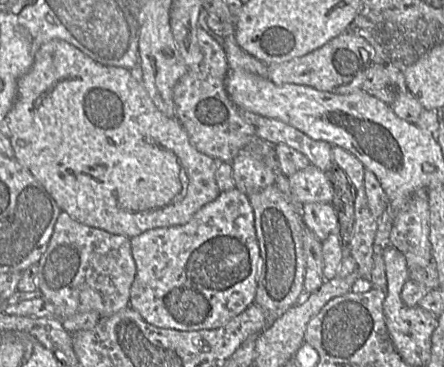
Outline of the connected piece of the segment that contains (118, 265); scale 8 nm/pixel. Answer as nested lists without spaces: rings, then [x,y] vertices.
[[[61,212],[46,251],[37,264],[35,280],[41,297],[55,307],[55,318],[65,318],[96,311],[100,318],[109,317],[129,305],[136,264],[130,239],[92,228]]]

